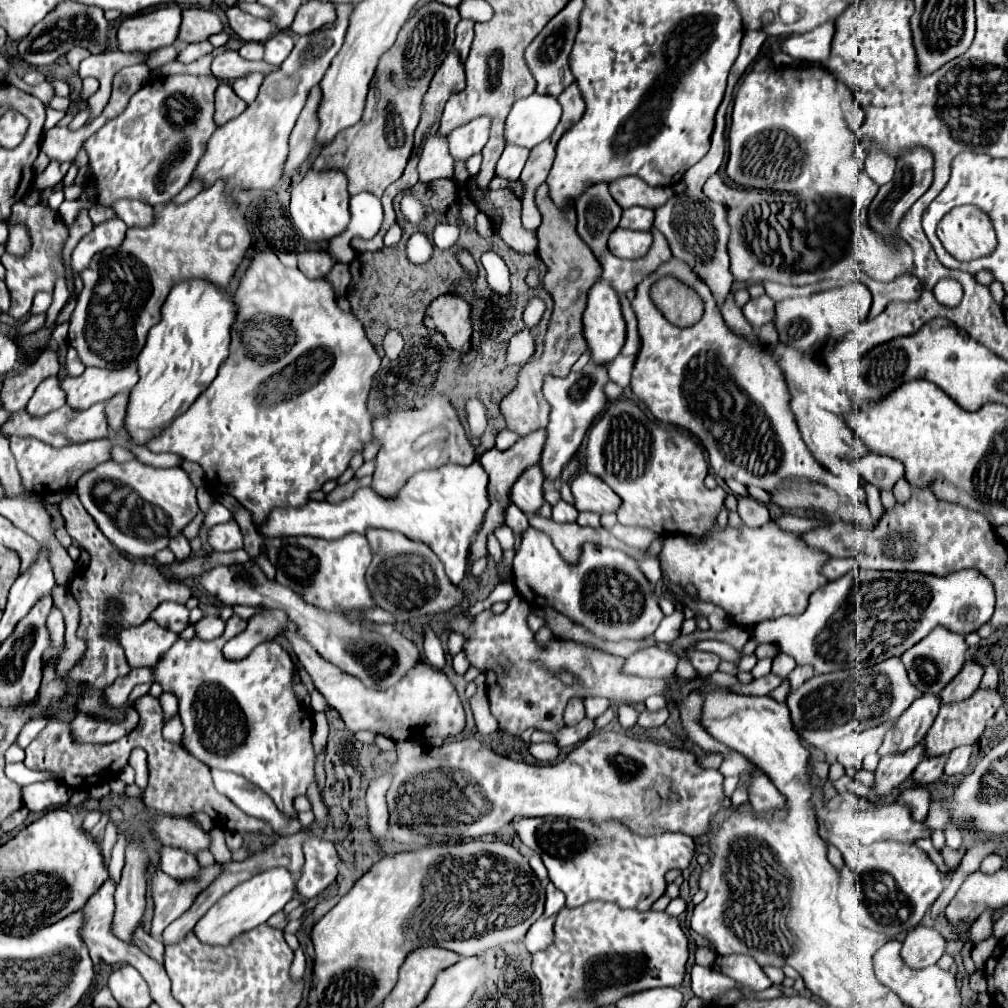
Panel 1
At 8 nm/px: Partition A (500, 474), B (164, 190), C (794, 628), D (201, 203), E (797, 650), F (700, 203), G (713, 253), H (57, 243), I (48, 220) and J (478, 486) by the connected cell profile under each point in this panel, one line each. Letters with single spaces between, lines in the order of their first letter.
A
B
C E
D
F G
H I
J

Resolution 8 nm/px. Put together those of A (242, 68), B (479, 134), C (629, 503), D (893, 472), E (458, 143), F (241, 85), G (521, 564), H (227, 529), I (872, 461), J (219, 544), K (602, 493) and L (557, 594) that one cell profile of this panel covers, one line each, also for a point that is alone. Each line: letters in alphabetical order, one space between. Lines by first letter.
A
B E
C
D I
F
G L
H J
K

